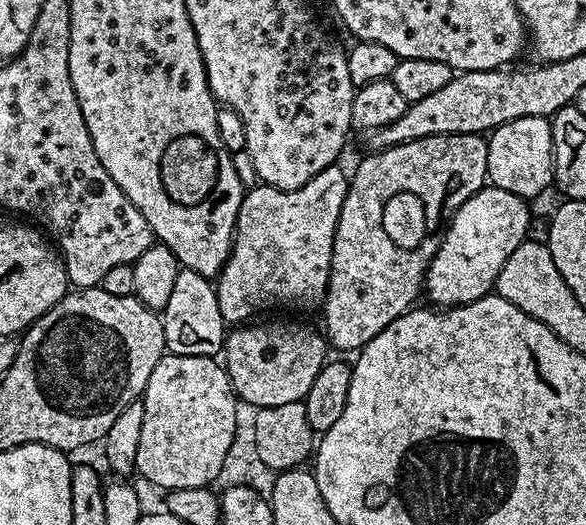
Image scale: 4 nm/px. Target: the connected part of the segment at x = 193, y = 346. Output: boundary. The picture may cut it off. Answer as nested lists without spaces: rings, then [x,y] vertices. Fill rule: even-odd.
[[[179,269],[176,285],[168,304],[160,312],[166,349],[180,356],[204,356],[212,358],[221,355],[228,333],[228,323],[220,316],[220,304],[215,283],[200,276],[200,272]]]

